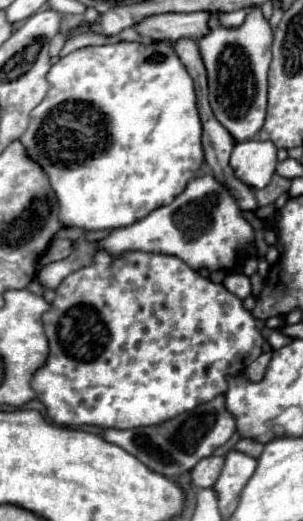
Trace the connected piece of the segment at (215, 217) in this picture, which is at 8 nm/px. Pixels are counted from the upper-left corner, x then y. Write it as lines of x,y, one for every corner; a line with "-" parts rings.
207,174
201,178
193,178
187,184
187,188
171,204
153,210
149,216
137,220
135,224
131,224
127,228
113,230
109,238
105,238
101,242
77,242
75,252
69,258
47,264
39,272
37,280
45,288
55,290
67,274
75,272
79,266
85,266
93,258
97,248
105,248
115,256
119,256
127,250
163,252
163,254
173,254
173,256
181,258
193,270
199,270
199,268
229,270
237,262
235,254
239,252
239,248
247,246
253,240
255,240
253,228
241,216
241,210
239,210
235,198
229,194
229,190
223,184
219,184
211,174

